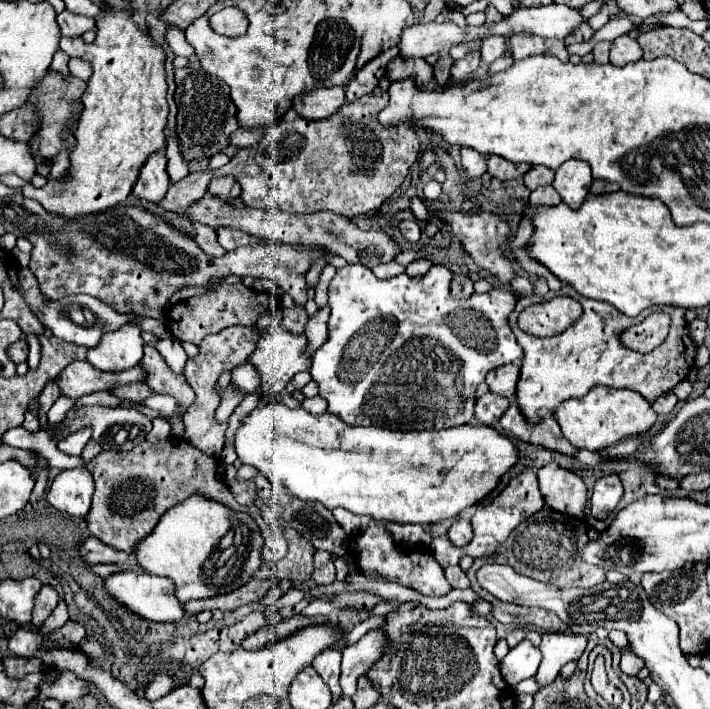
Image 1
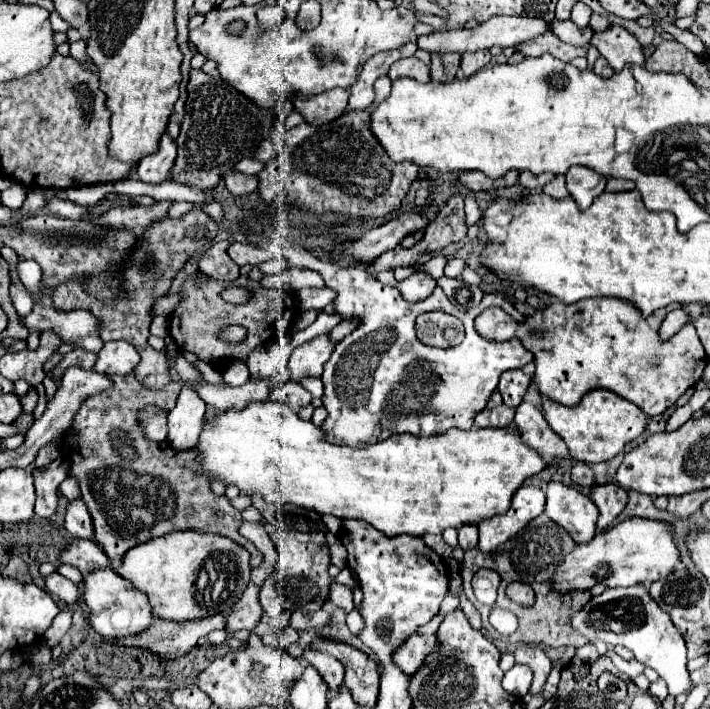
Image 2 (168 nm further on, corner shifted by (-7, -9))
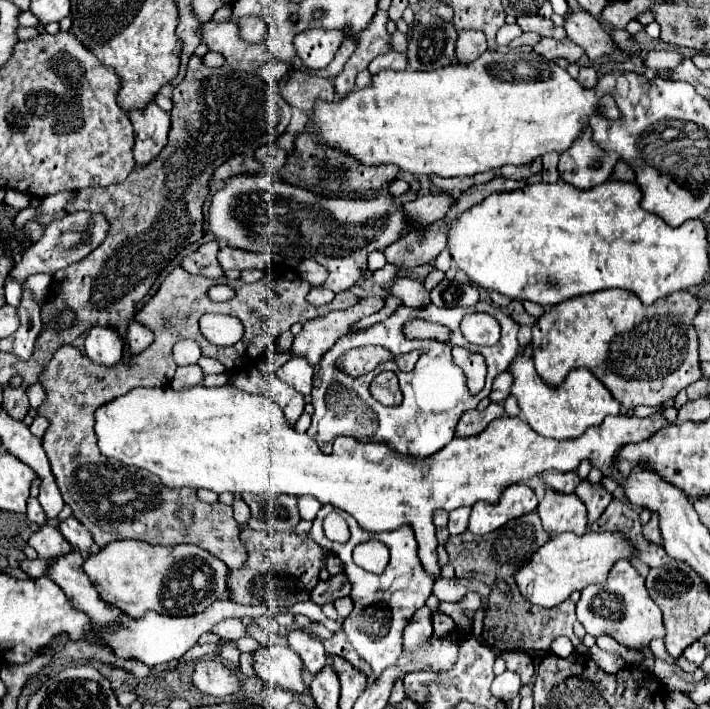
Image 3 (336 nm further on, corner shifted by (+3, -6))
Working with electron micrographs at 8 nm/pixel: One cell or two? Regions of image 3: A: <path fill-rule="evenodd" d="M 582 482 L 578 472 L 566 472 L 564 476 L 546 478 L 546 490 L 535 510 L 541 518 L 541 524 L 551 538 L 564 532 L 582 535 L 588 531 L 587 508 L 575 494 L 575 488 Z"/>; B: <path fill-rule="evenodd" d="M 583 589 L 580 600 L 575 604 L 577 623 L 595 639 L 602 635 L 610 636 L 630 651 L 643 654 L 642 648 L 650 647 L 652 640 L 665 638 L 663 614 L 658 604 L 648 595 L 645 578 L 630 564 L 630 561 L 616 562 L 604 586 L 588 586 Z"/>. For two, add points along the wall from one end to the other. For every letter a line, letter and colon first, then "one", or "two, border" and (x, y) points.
A: two, border (546, 487), (552, 487), (563, 493), (574, 493)
B: one

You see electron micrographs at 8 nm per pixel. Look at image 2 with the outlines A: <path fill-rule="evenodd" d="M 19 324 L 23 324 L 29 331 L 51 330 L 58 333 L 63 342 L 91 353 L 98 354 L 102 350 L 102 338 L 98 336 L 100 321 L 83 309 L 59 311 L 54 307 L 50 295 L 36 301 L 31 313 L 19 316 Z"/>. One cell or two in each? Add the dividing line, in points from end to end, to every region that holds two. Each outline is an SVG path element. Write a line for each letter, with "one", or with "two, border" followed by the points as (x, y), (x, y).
A: one

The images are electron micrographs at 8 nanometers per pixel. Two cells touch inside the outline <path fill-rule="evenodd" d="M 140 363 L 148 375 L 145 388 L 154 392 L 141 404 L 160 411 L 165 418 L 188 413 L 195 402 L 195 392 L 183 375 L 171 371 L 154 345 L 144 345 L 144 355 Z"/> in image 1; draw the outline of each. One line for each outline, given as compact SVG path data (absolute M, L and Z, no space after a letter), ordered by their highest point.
M144 345L144 355L140 363L148 375L145 388L152 390L154 394L174 397L178 405L177 414L188 413L190 406L195 402L195 392L183 375L171 371L154 345Z
M150 394L145 401L141 404L148 406L149 408L155 409L155 411L160 411L163 413L165 418L171 418L178 413L178 405L174 397Z

